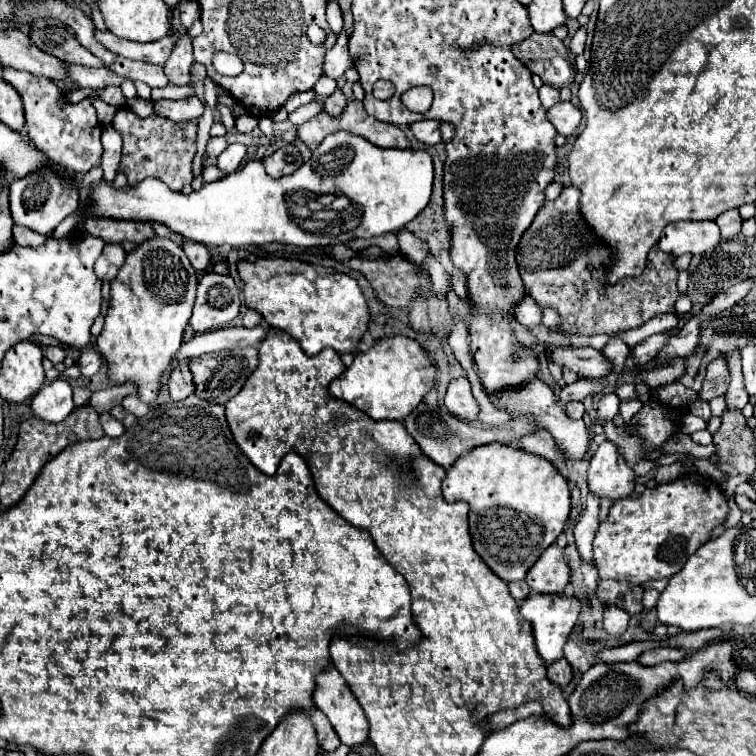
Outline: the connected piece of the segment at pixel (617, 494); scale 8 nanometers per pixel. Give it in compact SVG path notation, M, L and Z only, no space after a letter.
M606 440L602 442L592 460L590 460L590 468L588 468L588 488L590 488L590 494L592 496L598 496L598 498L610 498L612 502L620 500L620 498L628 498L634 490L634 472L632 468L626 464L626 460L620 456L618 448Z

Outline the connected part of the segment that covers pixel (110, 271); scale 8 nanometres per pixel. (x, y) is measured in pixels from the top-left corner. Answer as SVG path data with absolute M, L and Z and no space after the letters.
M106 244L100 258L94 264L94 272L102 282L112 282L116 278L116 272L122 268L126 260L126 252L120 244Z

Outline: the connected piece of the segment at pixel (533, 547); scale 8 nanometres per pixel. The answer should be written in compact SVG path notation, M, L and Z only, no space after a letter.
M484 444L484 448L472 448L472 452L460 456L460 460L456 460L446 472L442 494L446 502L464 500L470 504L470 534L474 550L504 582L524 580L538 556L558 538L560 532L564 532L570 514L568 480L556 470L556 466L542 456L508 444Z

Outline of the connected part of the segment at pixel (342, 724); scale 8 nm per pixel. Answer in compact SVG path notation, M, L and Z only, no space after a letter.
M328 668L316 678L316 682L316 708L328 716L340 742L348 742L352 746L366 742L370 736L370 724L340 672L336 668Z

